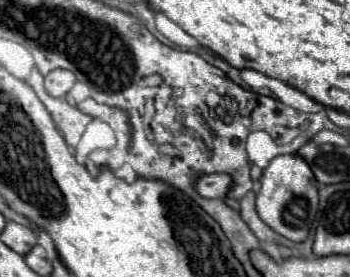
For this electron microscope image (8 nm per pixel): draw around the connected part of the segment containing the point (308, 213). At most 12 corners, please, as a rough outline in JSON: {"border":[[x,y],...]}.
{"border":[[298,153],[264,169],[260,219],[304,241],[318,211],[318,185]]}

